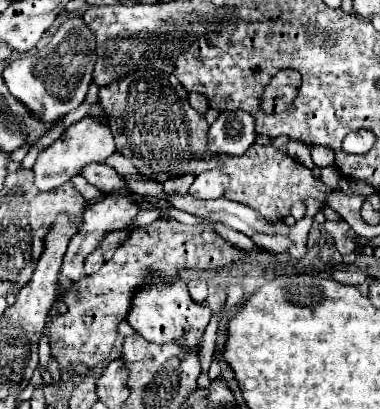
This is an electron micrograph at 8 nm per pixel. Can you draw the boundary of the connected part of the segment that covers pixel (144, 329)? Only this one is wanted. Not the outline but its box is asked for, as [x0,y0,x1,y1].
[128,277,212,349]

